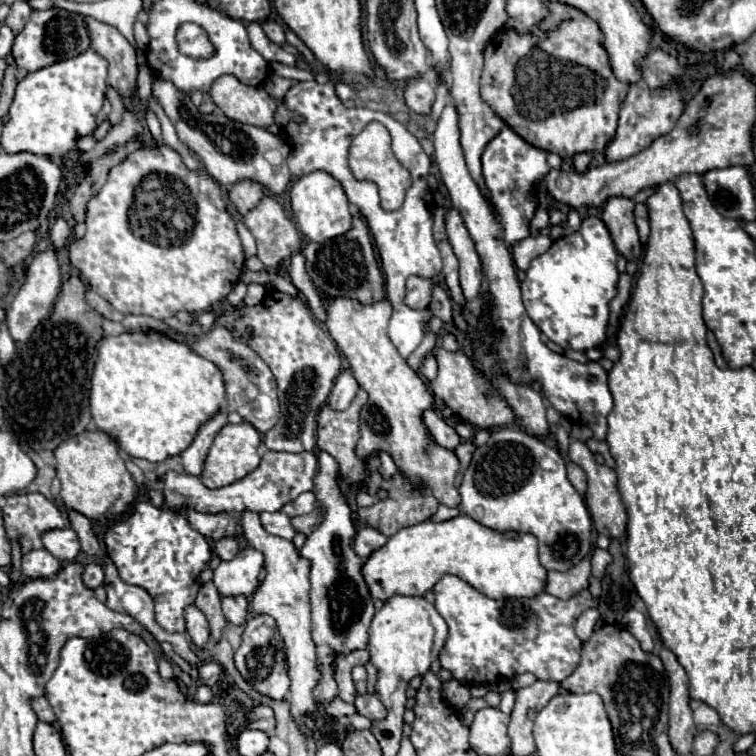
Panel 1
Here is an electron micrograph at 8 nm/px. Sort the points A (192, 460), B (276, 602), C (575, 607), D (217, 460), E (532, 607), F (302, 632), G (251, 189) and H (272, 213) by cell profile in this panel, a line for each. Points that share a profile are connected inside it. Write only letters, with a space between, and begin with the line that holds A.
A
B F
C E
D
G
H

